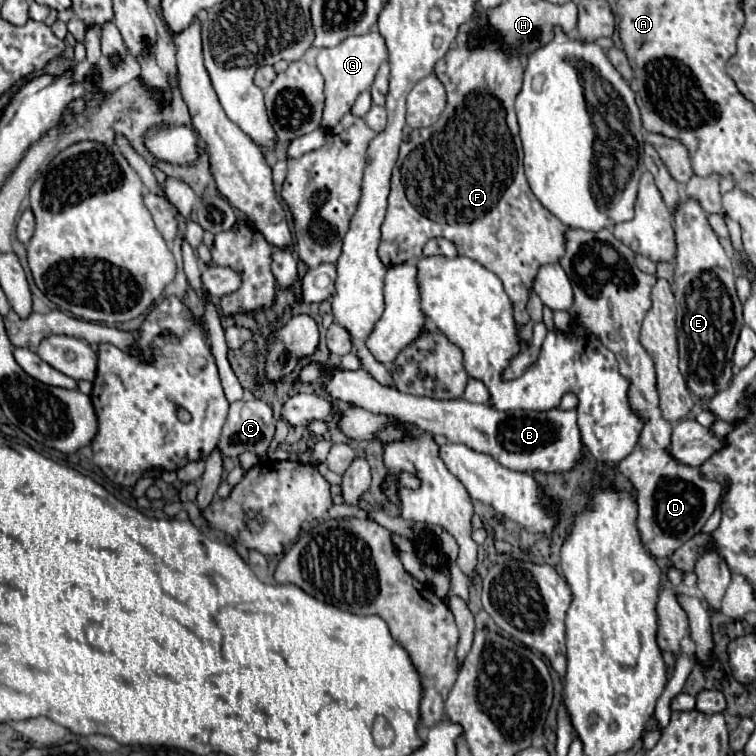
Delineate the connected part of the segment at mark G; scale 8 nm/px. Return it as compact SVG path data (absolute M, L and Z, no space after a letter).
M370 31L366 35L352 35L346 37L342 43L338 43L336 47L326 47L318 53L316 57L316 67L322 73L326 85L324 85L324 115L322 115L322 129L330 131L332 127L336 127L340 123L340 119L352 109L356 97L370 89L376 71L380 67L382 61L386 61L388 51L384 45L384 39L378 31Z

